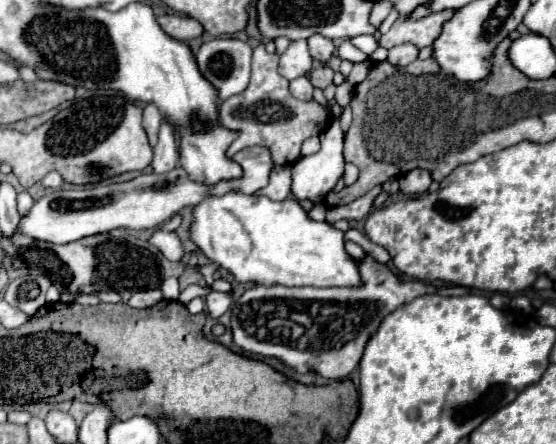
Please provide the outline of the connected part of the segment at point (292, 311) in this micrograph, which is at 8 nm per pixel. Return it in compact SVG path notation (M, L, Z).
M370 253L364 259L356 261L362 285L358 287L284 287L284 285L254 285L242 293L238 301L234 301L230 311L230 331L232 341L246 353L276 357L286 367L298 373L318 373L326 379L342 379L348 377L360 363L364 355L364 347L372 335L376 335L380 323L386 315L396 311L398 307L410 303L412 299L426 293L440 295L466 295L464 287L442 287L434 289L422 281L402 281L386 263L376 261Z

